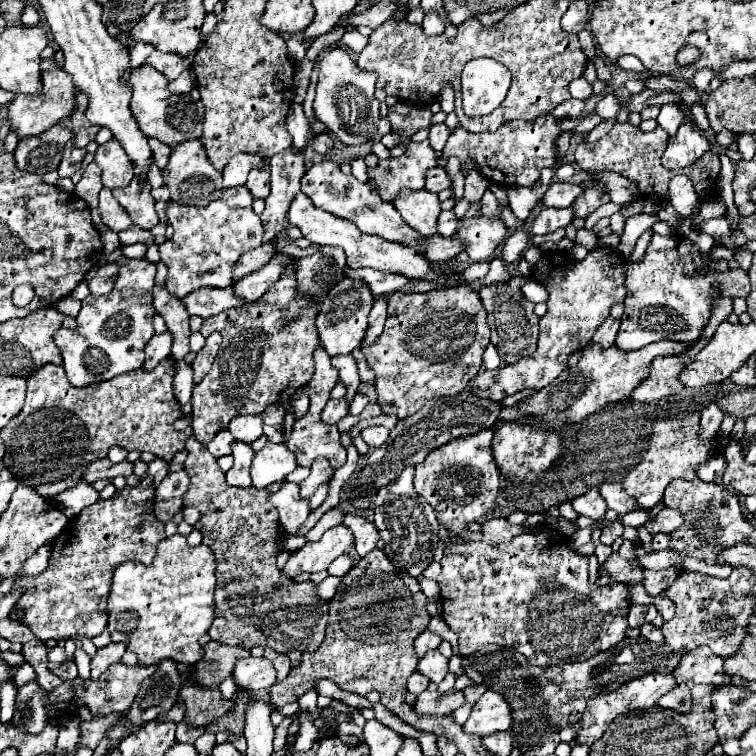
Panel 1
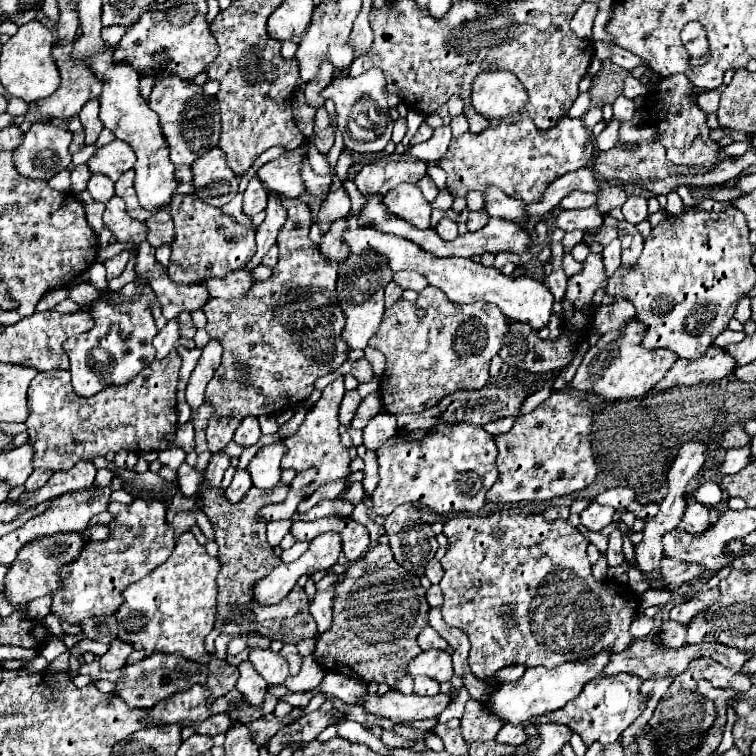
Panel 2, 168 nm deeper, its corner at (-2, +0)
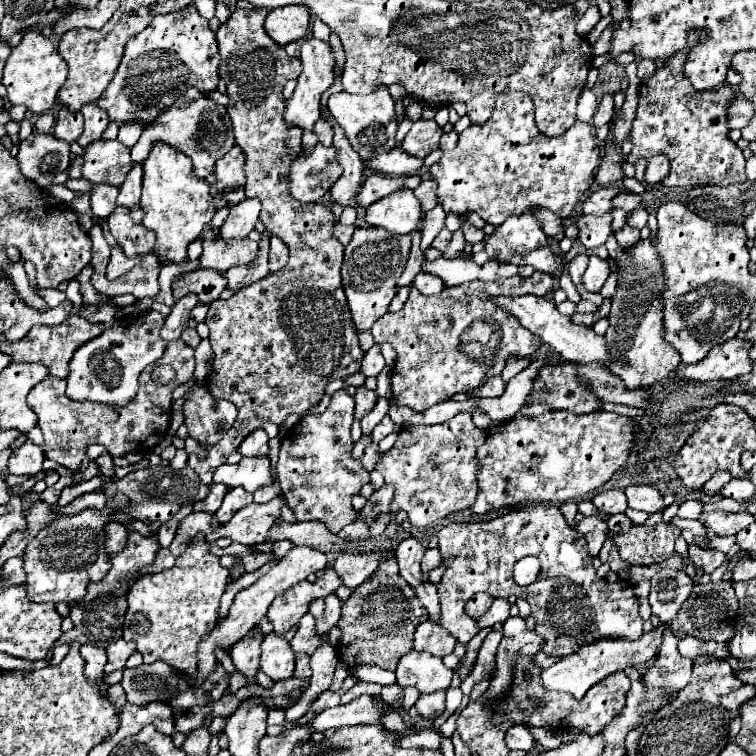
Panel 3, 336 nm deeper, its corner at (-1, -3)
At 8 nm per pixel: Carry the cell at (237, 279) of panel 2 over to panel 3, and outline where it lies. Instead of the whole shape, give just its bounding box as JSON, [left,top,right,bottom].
[173,269,225,303]

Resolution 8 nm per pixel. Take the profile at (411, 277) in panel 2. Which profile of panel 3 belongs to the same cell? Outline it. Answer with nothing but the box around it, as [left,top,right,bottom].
[413,273,445,295]

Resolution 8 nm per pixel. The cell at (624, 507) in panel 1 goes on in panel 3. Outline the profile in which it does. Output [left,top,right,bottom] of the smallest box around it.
[591,489,627,513]

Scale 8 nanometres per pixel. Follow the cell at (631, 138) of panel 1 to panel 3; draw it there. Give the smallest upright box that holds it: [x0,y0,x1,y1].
[645,155,669,185]

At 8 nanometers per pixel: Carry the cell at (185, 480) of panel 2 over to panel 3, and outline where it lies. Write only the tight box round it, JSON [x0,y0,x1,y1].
[188,9,363,485]

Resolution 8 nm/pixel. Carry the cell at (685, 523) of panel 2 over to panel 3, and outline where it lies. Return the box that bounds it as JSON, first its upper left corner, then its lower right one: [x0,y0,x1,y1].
[699,511,753,535]

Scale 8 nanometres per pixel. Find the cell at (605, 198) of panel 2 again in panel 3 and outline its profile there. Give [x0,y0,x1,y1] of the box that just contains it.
[613,193,645,211]

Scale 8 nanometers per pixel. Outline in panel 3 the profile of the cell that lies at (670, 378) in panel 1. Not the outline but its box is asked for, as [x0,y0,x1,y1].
[675,339,753,381]

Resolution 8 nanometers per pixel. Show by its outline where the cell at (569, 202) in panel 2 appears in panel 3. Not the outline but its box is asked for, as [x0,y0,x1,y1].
[583,187,619,215]

